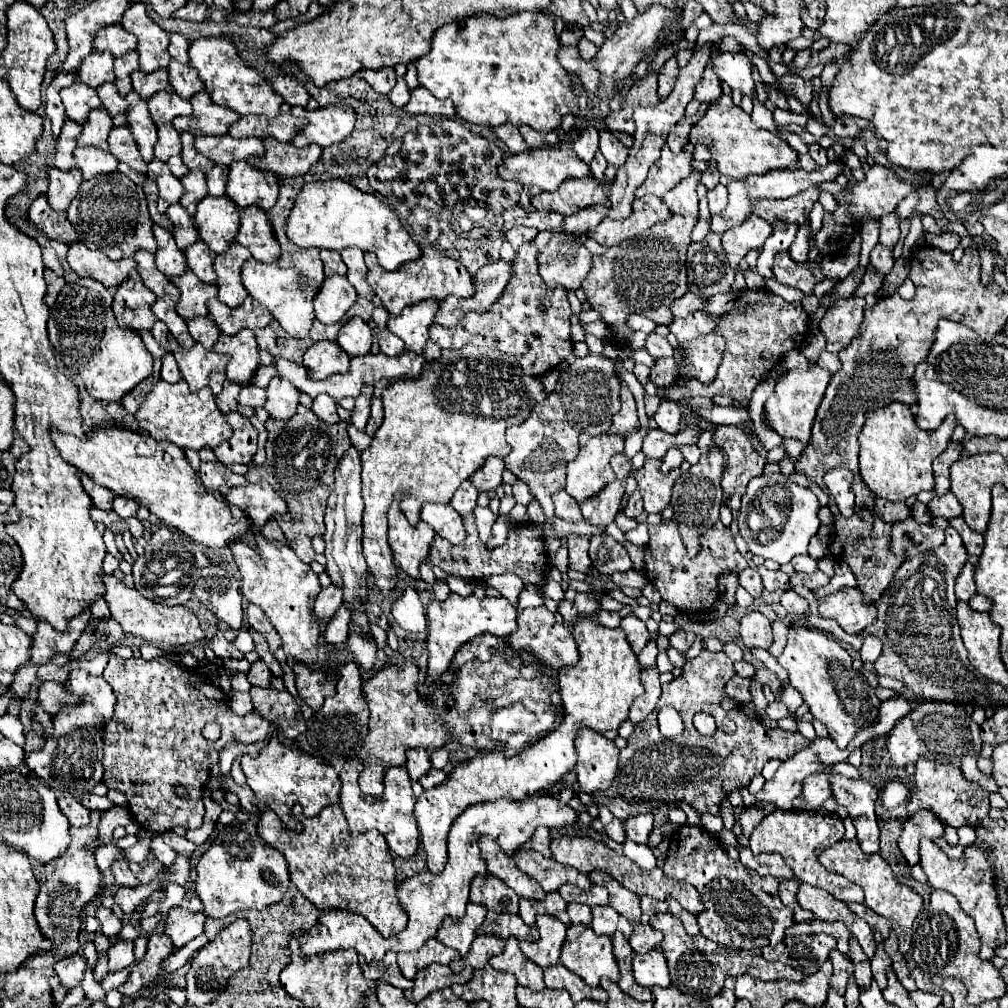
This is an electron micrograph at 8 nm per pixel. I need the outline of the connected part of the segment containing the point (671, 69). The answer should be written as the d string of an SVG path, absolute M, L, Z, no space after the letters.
M675 58L667 60L665 66L663 66L661 72L659 72L659 92L657 92L659 98L667 98L667 96L669 96L669 92L673 90L673 82L675 82L677 74L679 74L677 60L675 60Z

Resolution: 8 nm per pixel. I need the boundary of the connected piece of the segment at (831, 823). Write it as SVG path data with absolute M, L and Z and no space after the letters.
M775 812L765 816L757 828L753 830L749 842L751 842L751 852L753 854L761 854L761 852L779 852L783 856L783 860L787 862L787 866L795 872L795 876L805 882L805 884L813 884L817 888L827 890L829 894L837 896L843 902L863 902L863 890L849 882L847 878L827 872L817 856L821 850L833 846L835 842L839 842L843 838L843 822L837 816L821 816L821 814L813 814L813 812Z

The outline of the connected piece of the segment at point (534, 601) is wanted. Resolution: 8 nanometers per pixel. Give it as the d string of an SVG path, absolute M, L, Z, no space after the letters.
M524 589L519 595L516 605L517 609L521 611L525 608L534 608L537 606L544 606L543 598L536 593L531 593Z

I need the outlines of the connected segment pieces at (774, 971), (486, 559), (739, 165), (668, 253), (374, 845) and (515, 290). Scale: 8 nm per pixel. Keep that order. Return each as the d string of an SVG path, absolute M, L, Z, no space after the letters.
M655 914L651 916L649 924L657 930L663 932L663 954L667 958L667 966L669 966L669 974L671 974L671 984L677 986L677 990L691 994L695 998L705 998L711 1000L721 988L727 976L739 976L739 974L751 974L759 980L803 980L803 974L781 964L781 962L767 962L765 958L761 958L761 950L753 948L753 950L735 950L735 948L727 948L721 944L715 944L703 936L689 936L681 924L679 918L675 918L673 914Z
M465 514L463 522L465 522L467 538L461 544L453 546L453 544L445 542L441 536L435 536L435 540L431 544L431 564L433 566L439 566L443 572L447 572L451 576L461 576L461 578L479 580L479 582L483 582L483 580L487 580L495 574L513 572L523 580L523 584L535 584L535 586L543 584L543 580L547 578L547 572L549 572L549 558L547 558L543 538L537 532L535 524L531 524L531 522L515 524L507 534L507 542L501 548L495 548L493 552L489 552L483 546L483 542L479 540L479 532L477 532L477 526L475 526L475 516Z
M721 96L715 104L709 106L705 116L691 128L689 142L693 146L697 144L709 146L711 156L717 162L717 170L723 176L737 180L743 180L751 174L767 174L769 170L795 168L799 162L797 152L785 140L781 140L779 134L757 128L751 116L743 108L733 104L731 96Z
M693 170L687 178L683 178L673 190L665 194L665 204L671 208L673 218L659 222L639 234L637 238L629 238L629 242L611 246L605 254L593 256L593 266L581 284L587 302L601 314L601 320L611 328L609 342L613 344L629 344L633 332L627 328L629 314L645 314L655 324L669 326L673 322L673 314L669 306L675 298L687 292L687 268L685 268L685 252L691 244L691 230L697 224L697 184L701 174Z
M339 804L327 806L313 818L306 818L301 806L295 805L293 815L303 824L303 832L289 830L269 808L261 812L257 828L261 840L285 856L297 890L319 910L339 908L365 916L385 938L401 932L407 926L407 912L395 896L395 866L383 834L377 830L359 836L349 834Z
M523 244L513 258L513 274L507 282L501 298L493 306L477 316L469 312L457 326L446 328L432 324L429 338L442 349L459 350L465 344L495 348L503 354L515 356L523 373L528 376L541 377L553 368L557 368L573 352L573 342L569 336L569 318L571 308L567 300L567 290L557 286L555 290L547 288L537 270L537 246Z

